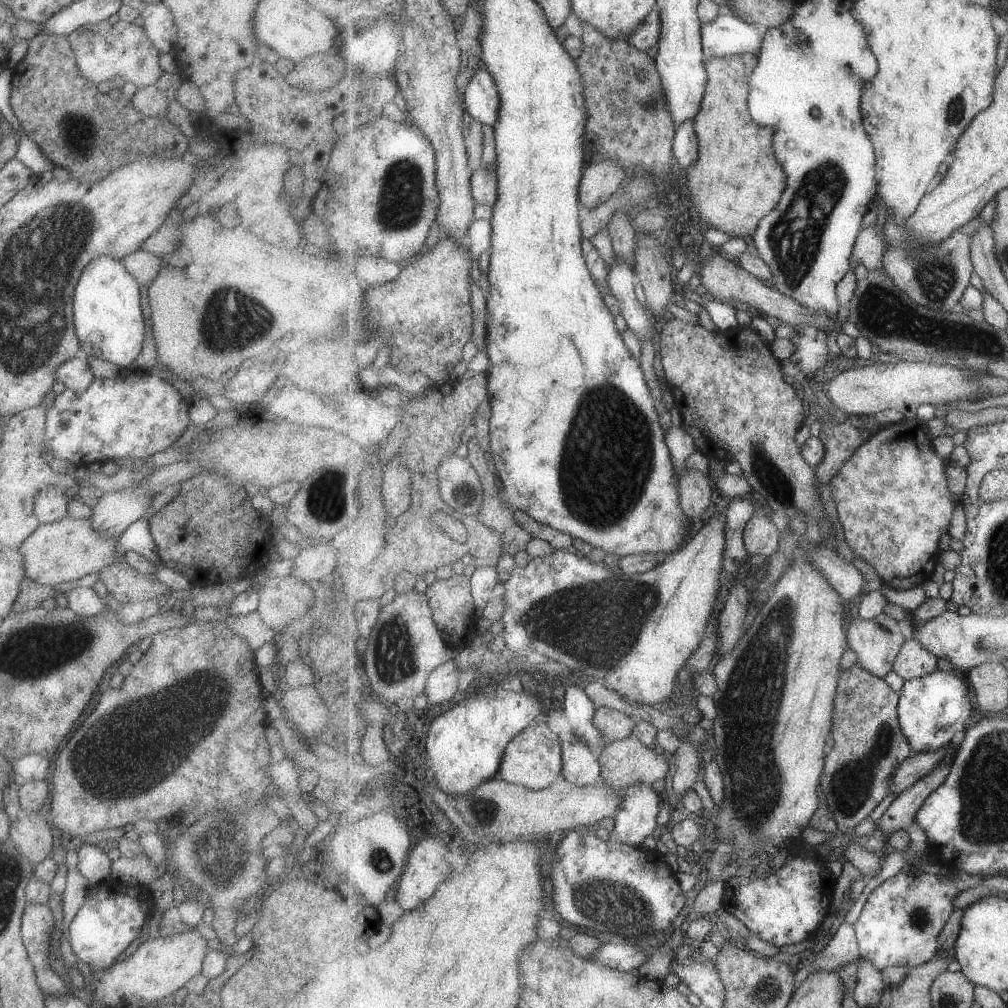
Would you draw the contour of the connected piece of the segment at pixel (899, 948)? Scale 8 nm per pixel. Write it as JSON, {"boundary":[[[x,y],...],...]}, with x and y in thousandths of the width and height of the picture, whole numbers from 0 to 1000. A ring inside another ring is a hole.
{"boundary":[[[952,863],[946,868],[902,866],[881,872],[862,889],[856,906],[849,916],[854,949],[865,954],[869,961],[875,964],[881,959],[910,960],[924,954],[935,942],[933,929],[950,902],[948,893],[957,884],[970,880],[978,871],[978,868]]]}

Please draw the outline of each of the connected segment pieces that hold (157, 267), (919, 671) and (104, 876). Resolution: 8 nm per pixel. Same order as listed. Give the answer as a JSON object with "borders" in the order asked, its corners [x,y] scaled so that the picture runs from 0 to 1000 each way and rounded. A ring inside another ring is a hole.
{"borders":[[[[138,247],[136,250],[125,254],[120,262],[139,285],[147,285],[160,270],[162,258],[156,253]]],[[[906,633],[895,643],[886,665],[898,677],[905,676],[931,666],[933,661],[931,653],[915,636]]],[[[102,838],[76,839],[76,846],[77,858],[75,861],[89,874],[90,880],[111,871],[111,855]]]]}

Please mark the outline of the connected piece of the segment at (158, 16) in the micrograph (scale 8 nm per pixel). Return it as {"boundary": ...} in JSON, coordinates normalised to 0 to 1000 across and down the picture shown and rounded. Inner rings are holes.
{"boundary":[[[163,2],[142,5],[140,17],[143,21],[142,30],[150,44],[159,54],[171,54],[173,44],[177,42],[177,27],[174,26],[171,12]]]}

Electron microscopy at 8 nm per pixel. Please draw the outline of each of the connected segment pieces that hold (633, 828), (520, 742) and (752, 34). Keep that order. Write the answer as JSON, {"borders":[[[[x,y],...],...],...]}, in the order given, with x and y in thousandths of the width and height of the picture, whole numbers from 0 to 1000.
{"borders":[[[[638,777],[627,782],[611,811],[611,831],[628,841],[637,840],[651,825],[653,810],[660,801],[660,788],[653,788],[647,780]]],[[[540,716],[518,726],[504,742],[496,767],[497,774],[526,783],[542,783],[549,780],[559,770],[561,752],[559,736],[555,725],[548,724]]],[[[722,12],[710,19],[707,24],[700,25],[697,32],[699,35],[699,52],[702,59],[729,56],[737,53],[755,55],[759,46],[759,38],[762,34],[761,32],[758,36],[758,32],[752,26],[748,26],[748,23],[744,23]]]]}

